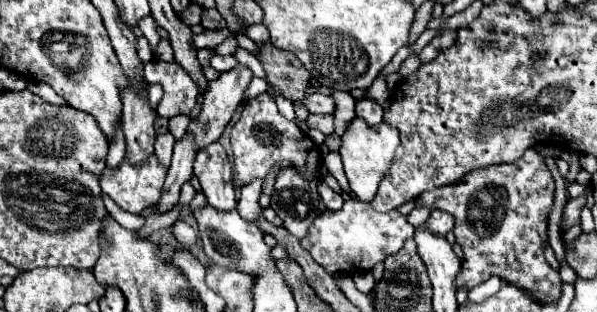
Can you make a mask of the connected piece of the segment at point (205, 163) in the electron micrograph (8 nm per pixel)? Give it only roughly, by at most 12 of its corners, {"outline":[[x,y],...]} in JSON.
{"outline":[[216,141],[194,161],[208,203],[236,209],[232,165]]}

